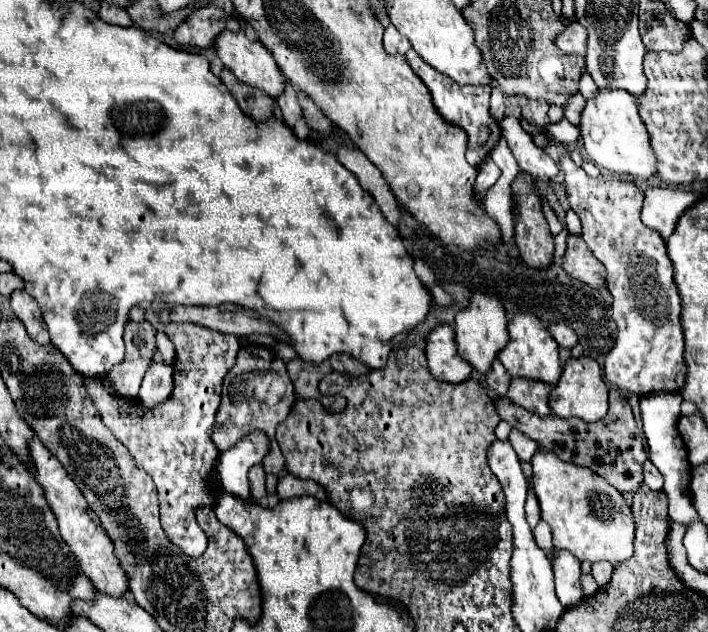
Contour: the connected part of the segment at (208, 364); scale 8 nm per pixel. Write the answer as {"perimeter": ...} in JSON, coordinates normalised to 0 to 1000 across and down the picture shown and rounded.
{"perimeter":[[[239,511],[233,527],[250,552],[250,571],[244,578],[247,616],[225,644],[205,647],[196,634],[165,628],[145,612],[145,600],[120,603],[145,669],[182,707],[194,736],[213,748],[227,793],[227,834],[236,853],[267,881],[284,881],[292,869],[292,850],[275,824],[275,805],[304,799],[292,755],[306,736],[309,714],[298,698],[298,685],[312,634],[315,597],[332,578],[338,536],[273,511]]]}

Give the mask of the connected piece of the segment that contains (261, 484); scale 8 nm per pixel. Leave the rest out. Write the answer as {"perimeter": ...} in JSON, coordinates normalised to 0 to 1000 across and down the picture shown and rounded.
{"perimeter":[[[357,736],[352,742],[352,764],[355,764],[355,786],[357,790],[374,786],[374,745],[369,736]]]}

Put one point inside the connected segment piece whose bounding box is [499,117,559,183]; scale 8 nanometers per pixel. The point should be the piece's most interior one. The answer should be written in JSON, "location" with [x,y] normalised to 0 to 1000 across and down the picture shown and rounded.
{"location":[750,252]}

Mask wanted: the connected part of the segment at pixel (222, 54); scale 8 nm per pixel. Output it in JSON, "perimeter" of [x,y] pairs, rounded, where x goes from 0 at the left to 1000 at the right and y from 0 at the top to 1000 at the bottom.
{"perimeter":[[[315,49],[315,52],[309,55],[306,68],[304,68],[304,78],[306,78],[306,87],[309,87],[309,93],[315,97],[315,103],[318,103],[321,109],[326,109],[329,119],[332,119],[338,128],[343,128],[343,131],[349,131],[349,134],[355,134],[355,138],[369,141],[369,144],[380,147],[380,150],[388,153],[388,157],[394,153],[394,147],[400,147],[405,125],[400,125],[400,116],[394,116],[394,106],[388,103],[388,93],[383,90],[383,81],[377,81],[377,74],[374,74],[371,68],[349,62],[349,55],[346,55],[343,49],[338,49],[338,52]]]}

